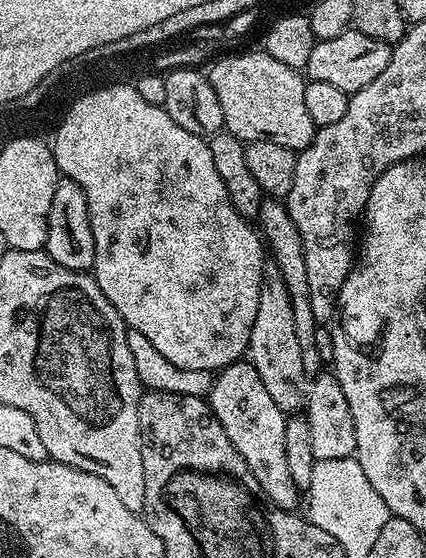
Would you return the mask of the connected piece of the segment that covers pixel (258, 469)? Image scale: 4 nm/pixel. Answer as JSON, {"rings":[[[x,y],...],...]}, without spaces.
{"rings":[[[240,361],[224,367],[214,380],[209,402],[217,421],[221,421],[221,427],[225,429],[225,437],[229,437],[229,441],[233,441],[233,449],[245,457],[249,473],[257,477],[257,485],[261,485],[272,508],[295,511],[301,503],[301,491],[293,485],[293,476],[285,461],[287,415],[269,397],[255,366],[250,361]]]}

